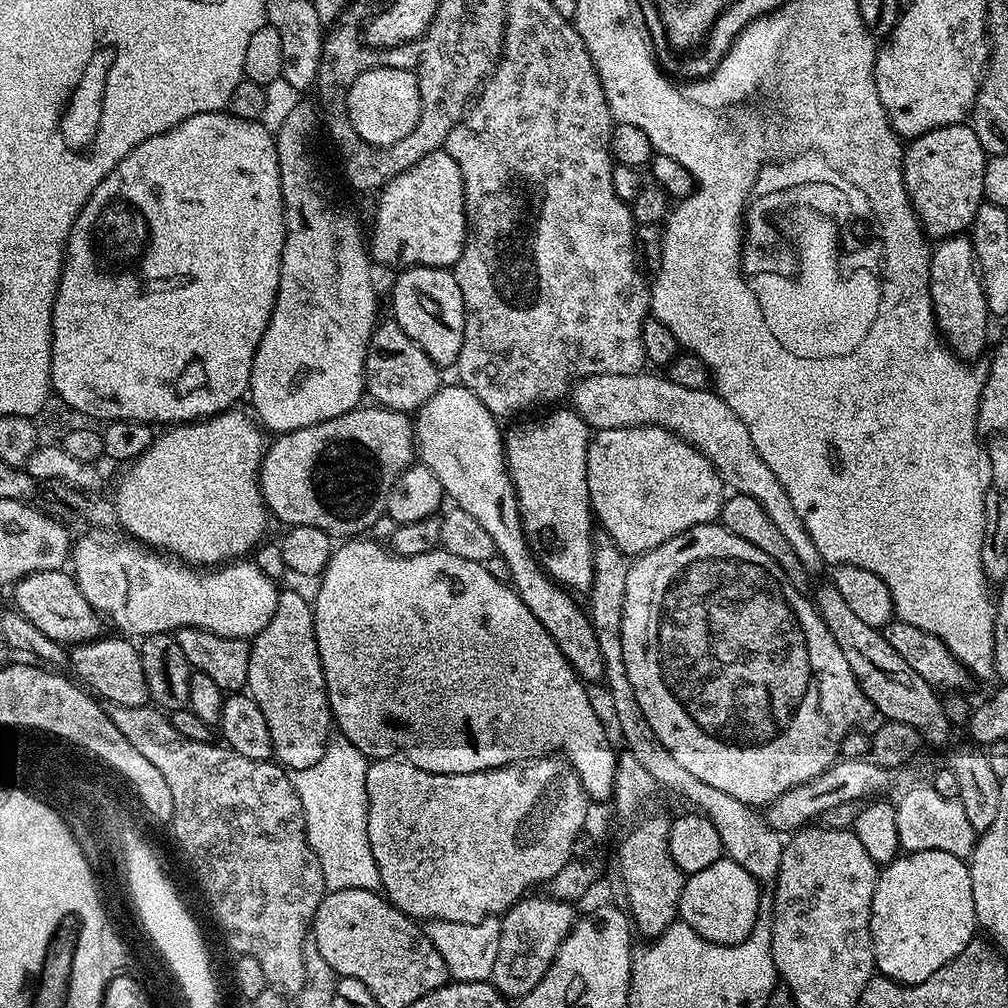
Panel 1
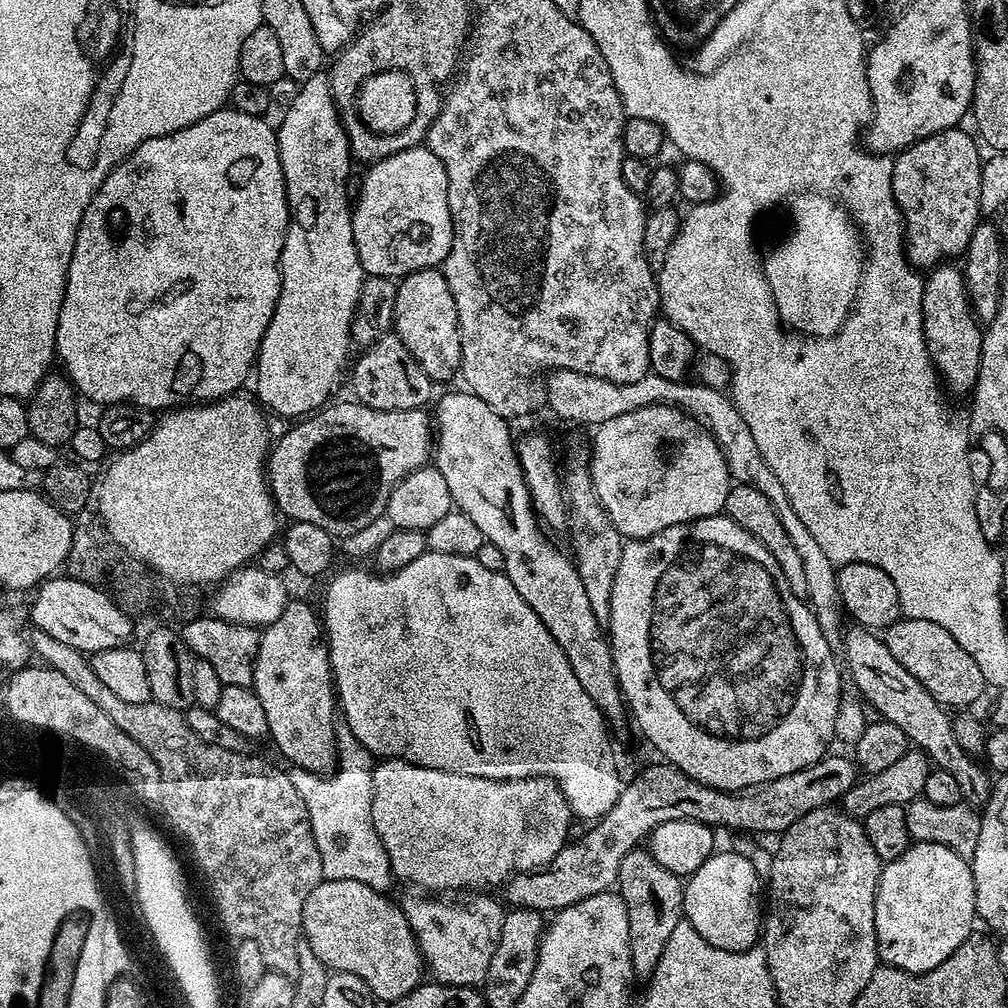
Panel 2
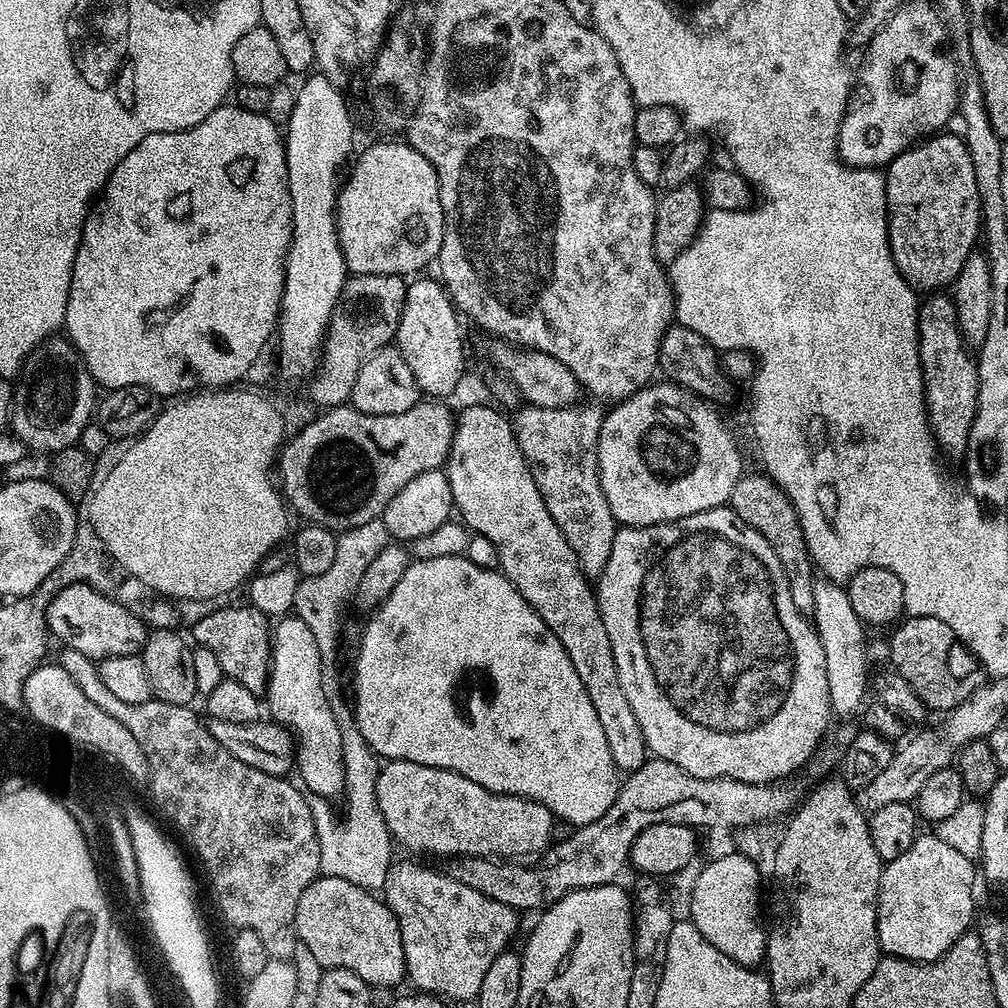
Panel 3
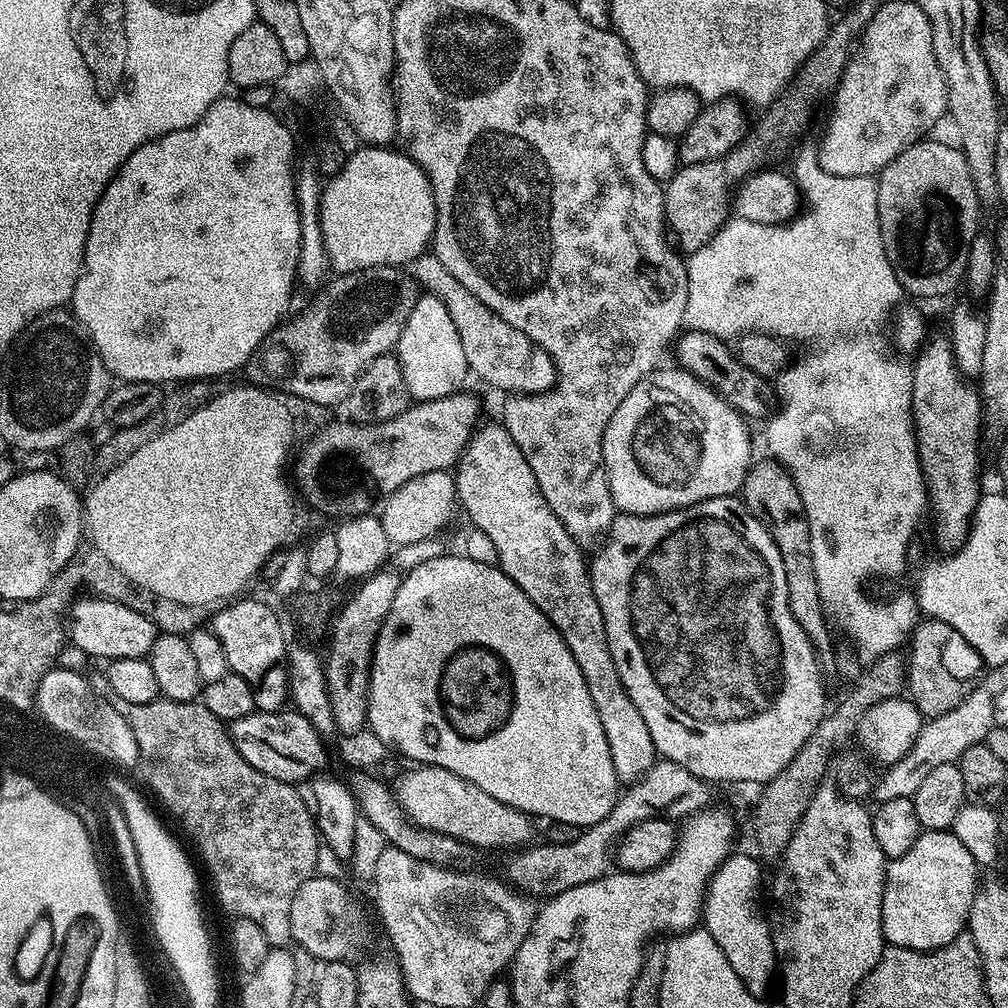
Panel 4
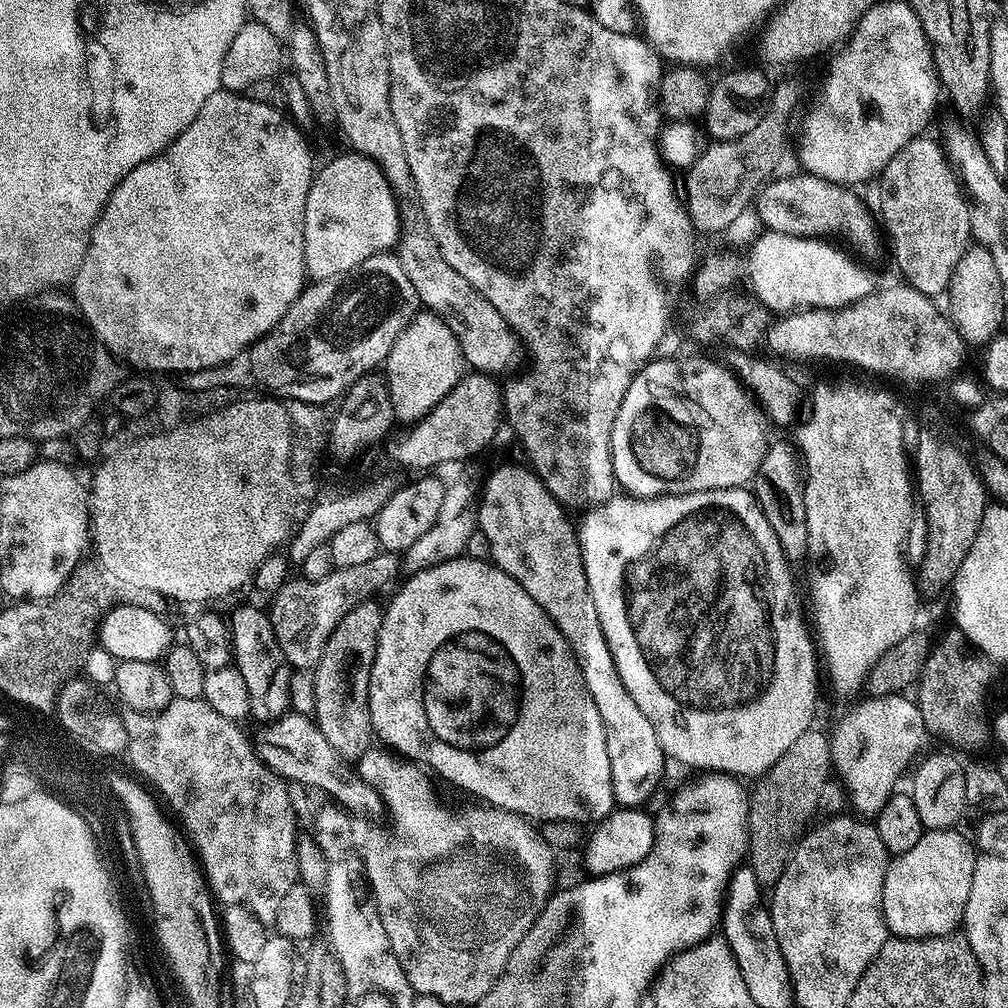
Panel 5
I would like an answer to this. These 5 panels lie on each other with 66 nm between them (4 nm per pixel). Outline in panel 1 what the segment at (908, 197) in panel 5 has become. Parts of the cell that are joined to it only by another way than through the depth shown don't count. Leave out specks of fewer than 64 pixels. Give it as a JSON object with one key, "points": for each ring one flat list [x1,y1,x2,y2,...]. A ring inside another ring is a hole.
{"points":[[967,123,942,126,915,137,909,144,912,145,904,148,904,185,925,236,939,242,947,236,967,233,974,222,974,214,978,214,978,206,985,203,983,174,986,153,982,142,978,142,975,128]]}

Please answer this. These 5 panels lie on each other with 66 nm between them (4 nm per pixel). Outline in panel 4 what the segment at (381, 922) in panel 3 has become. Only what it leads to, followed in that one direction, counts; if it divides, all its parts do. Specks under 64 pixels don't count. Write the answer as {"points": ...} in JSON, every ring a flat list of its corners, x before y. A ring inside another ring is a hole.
{"points":[[314,874,298,890,290,902,290,934,292,944,306,950,318,962,326,960,355,961,368,938,368,924,352,896,336,880]]}

